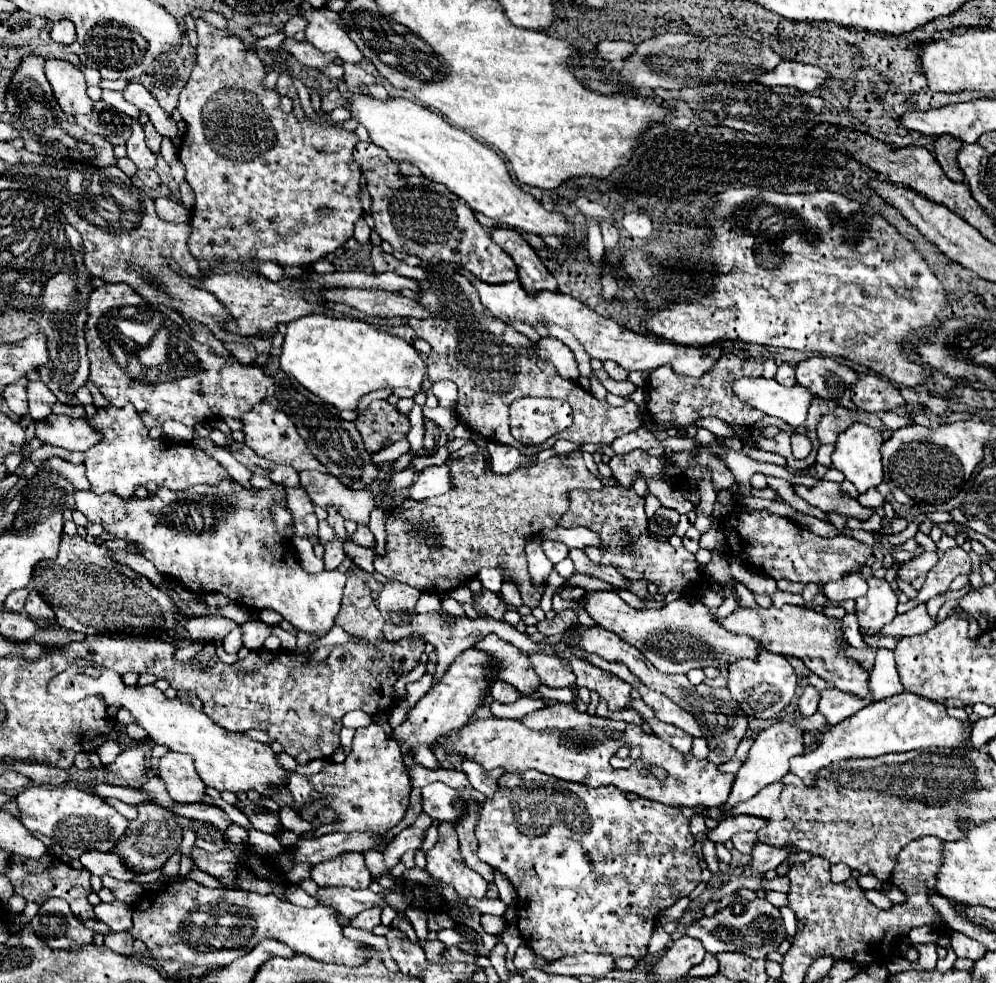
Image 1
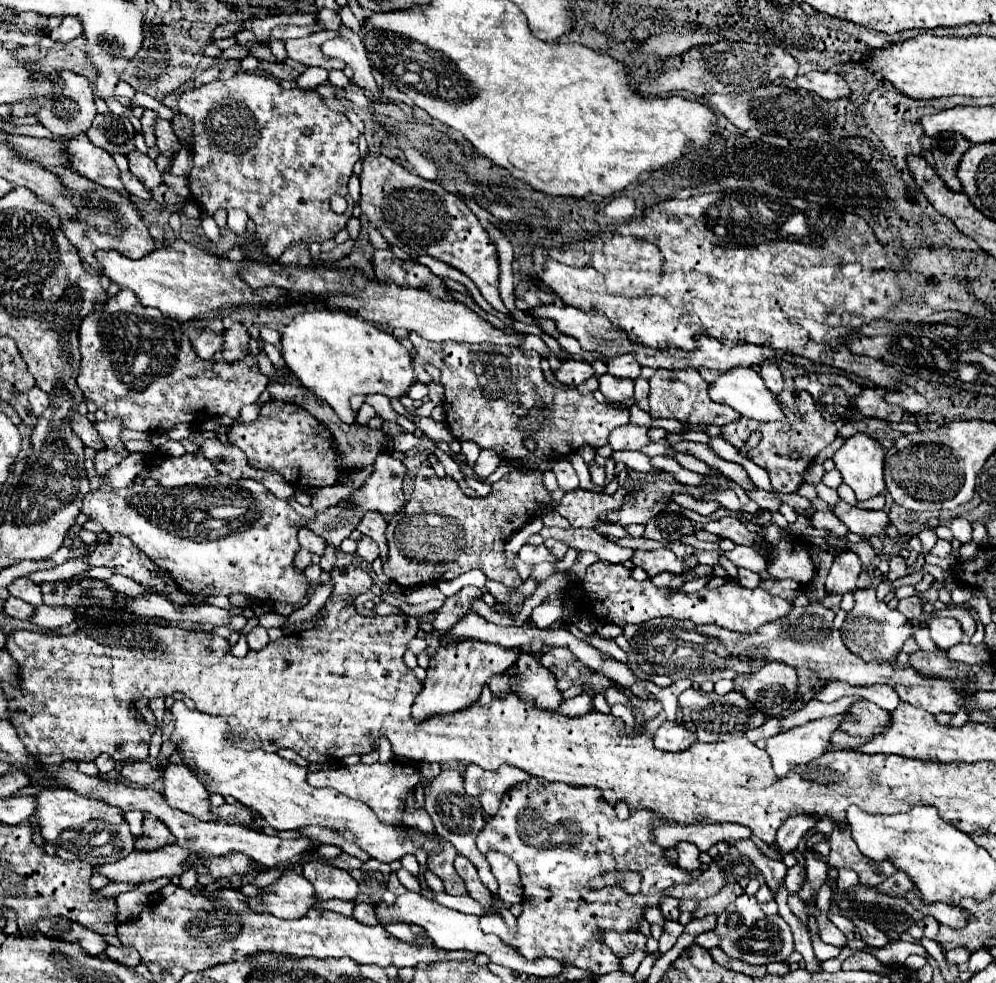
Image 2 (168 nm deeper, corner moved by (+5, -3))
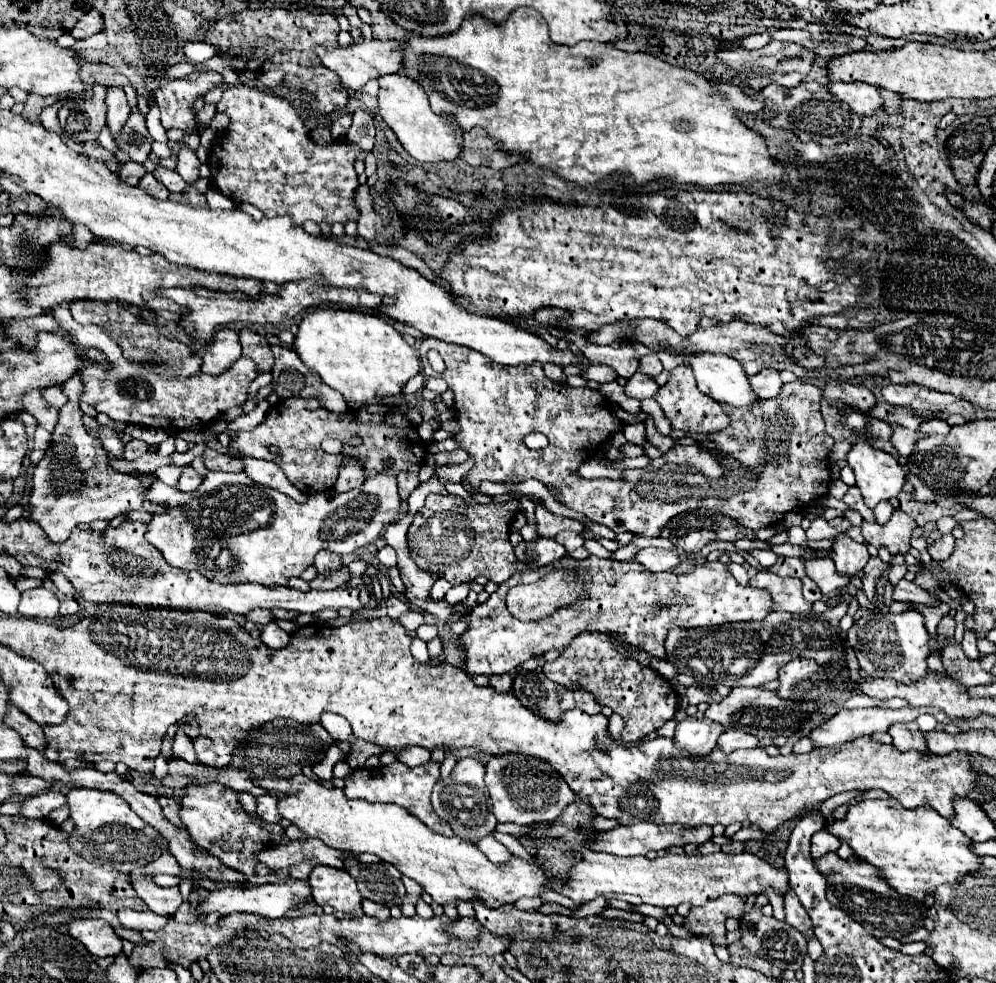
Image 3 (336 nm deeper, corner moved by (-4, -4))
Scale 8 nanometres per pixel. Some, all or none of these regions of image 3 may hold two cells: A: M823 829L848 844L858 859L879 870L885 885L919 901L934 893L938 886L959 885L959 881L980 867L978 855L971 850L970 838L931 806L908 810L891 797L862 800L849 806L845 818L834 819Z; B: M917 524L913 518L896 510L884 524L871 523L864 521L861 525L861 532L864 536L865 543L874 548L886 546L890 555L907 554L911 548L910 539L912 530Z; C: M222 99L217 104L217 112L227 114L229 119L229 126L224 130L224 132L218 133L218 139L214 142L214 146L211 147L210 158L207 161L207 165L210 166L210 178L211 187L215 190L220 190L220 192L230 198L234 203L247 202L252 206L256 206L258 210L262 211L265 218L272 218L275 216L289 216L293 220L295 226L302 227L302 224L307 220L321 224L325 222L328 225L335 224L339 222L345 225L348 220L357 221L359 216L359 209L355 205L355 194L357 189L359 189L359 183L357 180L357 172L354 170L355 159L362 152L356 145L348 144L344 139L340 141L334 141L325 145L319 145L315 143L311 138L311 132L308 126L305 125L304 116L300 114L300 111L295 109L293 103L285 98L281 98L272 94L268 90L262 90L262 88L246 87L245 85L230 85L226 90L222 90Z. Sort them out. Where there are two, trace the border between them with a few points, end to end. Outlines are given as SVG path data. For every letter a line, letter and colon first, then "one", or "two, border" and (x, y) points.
A: one
B: one
C: one

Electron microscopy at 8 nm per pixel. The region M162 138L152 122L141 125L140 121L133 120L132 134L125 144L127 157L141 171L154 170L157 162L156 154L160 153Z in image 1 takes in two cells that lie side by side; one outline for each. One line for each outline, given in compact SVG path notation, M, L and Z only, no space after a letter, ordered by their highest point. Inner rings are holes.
M133 120L132 134L125 147L127 148L127 157L132 160L133 165L139 170L154 170L156 166L156 154L153 154L145 142L145 133L140 121Z
M150 121L143 125L143 129L145 133L145 142L148 149L150 149L153 154L159 154L161 147L160 142L162 142L163 136L158 133Z

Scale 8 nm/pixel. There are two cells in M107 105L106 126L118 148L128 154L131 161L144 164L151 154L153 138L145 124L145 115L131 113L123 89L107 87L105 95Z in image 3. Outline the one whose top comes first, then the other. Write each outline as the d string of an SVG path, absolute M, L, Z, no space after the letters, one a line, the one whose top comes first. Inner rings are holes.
M107 87L105 101L107 105L105 124L112 138L116 140L121 137L123 126L131 116L131 106L128 104L124 90L117 87Z
M133 112L121 131L121 137L115 140L118 148L128 154L131 161L144 164L151 154L153 138L145 124L145 115Z

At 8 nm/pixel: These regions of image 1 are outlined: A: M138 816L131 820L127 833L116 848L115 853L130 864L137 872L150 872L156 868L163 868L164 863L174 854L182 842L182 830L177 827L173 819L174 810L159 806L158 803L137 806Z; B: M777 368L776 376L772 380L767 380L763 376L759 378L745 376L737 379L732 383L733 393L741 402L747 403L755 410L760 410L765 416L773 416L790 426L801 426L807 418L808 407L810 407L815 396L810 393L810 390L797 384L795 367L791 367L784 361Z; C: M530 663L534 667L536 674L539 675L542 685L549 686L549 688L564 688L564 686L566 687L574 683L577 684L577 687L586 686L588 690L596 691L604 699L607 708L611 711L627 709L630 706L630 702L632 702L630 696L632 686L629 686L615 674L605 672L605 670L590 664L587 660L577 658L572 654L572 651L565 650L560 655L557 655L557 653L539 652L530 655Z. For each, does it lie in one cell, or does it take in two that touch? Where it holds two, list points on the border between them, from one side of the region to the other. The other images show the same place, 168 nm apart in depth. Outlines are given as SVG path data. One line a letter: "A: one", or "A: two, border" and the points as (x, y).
A: one
B: two, border (772, 379), (786, 386), (796, 383)
C: two, border (558, 655), (569, 664), (575, 676), (575, 683)

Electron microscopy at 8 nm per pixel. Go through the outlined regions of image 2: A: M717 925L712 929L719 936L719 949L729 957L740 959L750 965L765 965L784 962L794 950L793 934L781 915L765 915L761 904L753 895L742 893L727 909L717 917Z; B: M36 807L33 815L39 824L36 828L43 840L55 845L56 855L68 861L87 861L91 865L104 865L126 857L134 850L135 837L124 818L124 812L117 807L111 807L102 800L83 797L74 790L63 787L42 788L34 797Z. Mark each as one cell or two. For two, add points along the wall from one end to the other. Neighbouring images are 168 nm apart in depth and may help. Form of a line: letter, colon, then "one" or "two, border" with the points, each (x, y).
A: one
B: one

